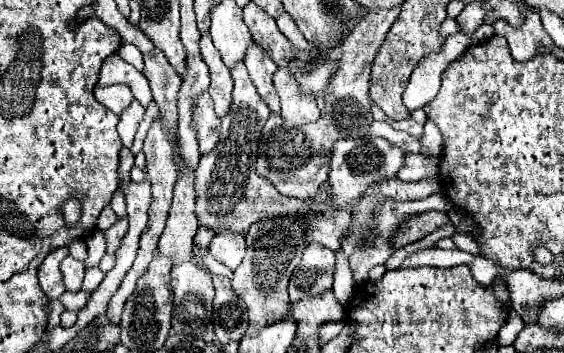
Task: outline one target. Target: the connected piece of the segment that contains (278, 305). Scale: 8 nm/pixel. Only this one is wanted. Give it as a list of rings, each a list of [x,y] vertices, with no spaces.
[[[272,219],[268,223],[258,221],[250,227],[246,235],[246,257],[240,267],[234,271],[232,289],[246,303],[250,325],[244,335],[254,337],[264,325],[272,325],[272,321],[280,321],[288,315],[290,299],[288,299],[288,281],[296,265],[300,263],[304,251],[304,229],[300,221],[290,219]]]

